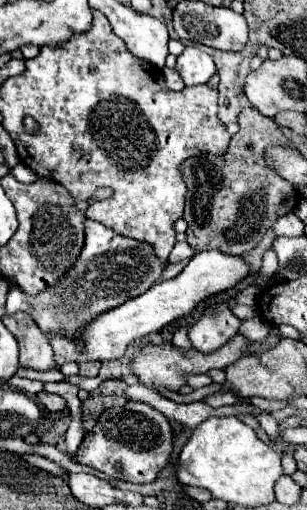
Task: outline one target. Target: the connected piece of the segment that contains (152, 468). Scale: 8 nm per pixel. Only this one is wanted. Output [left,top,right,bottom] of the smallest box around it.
[75,402,173,484]

